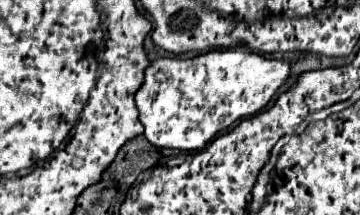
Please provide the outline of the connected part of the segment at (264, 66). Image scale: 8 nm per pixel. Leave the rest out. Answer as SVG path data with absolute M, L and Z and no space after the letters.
M212 49L190 59L156 59L136 93L144 137L166 149L200 151L232 123L262 111L290 77L290 63L266 59L250 49Z

